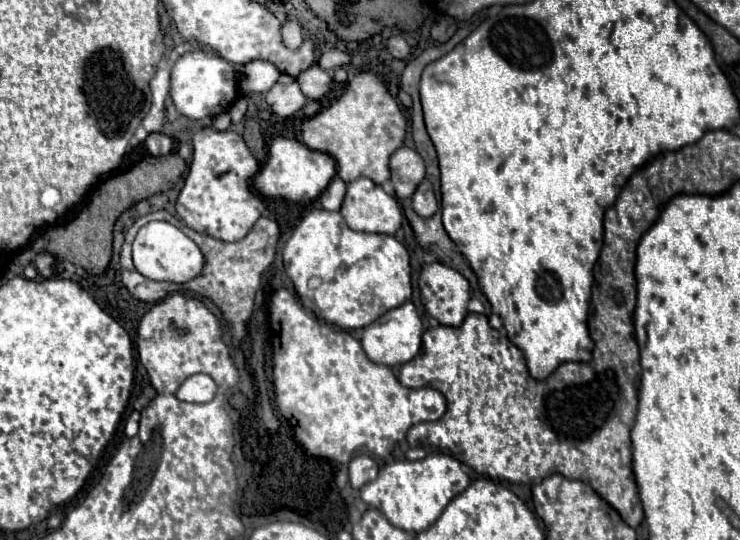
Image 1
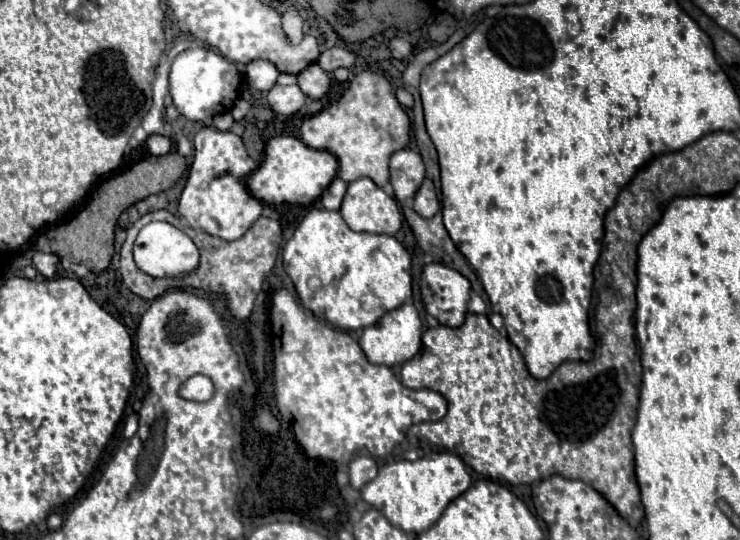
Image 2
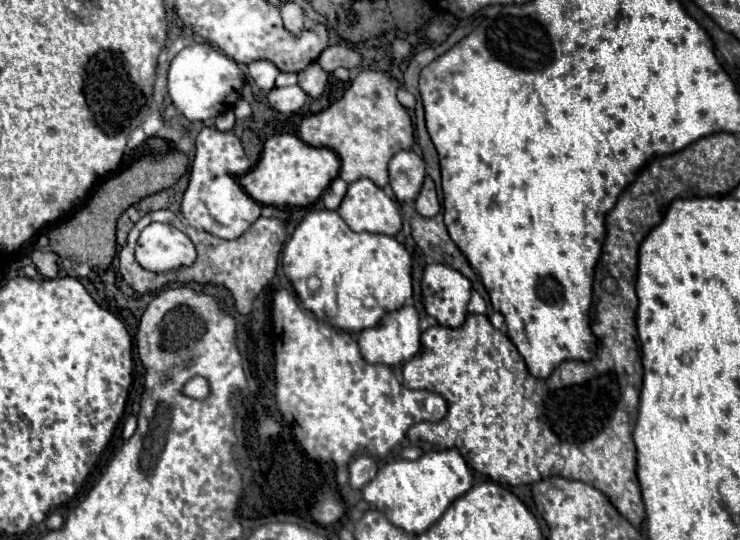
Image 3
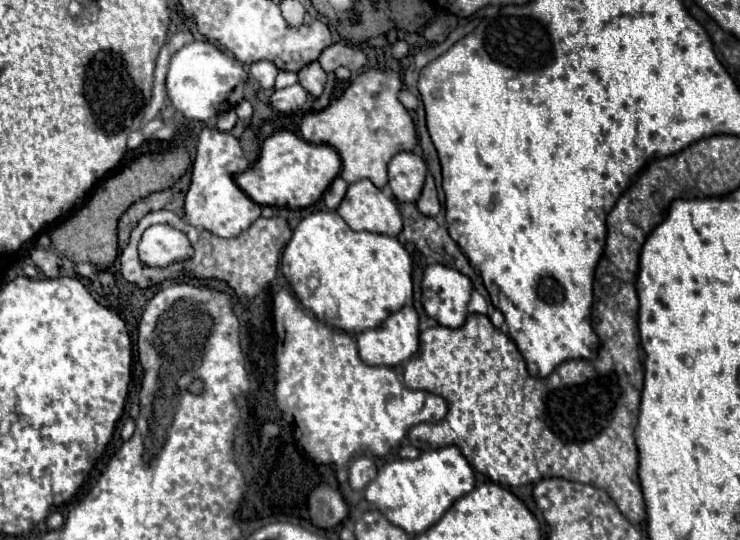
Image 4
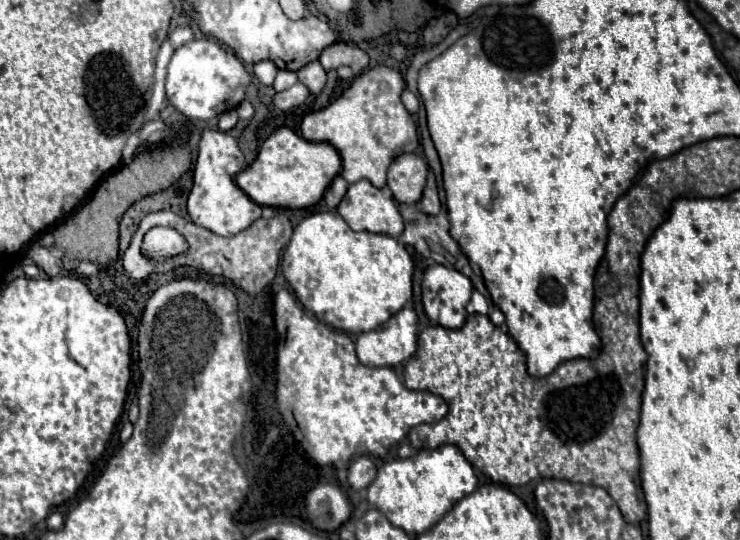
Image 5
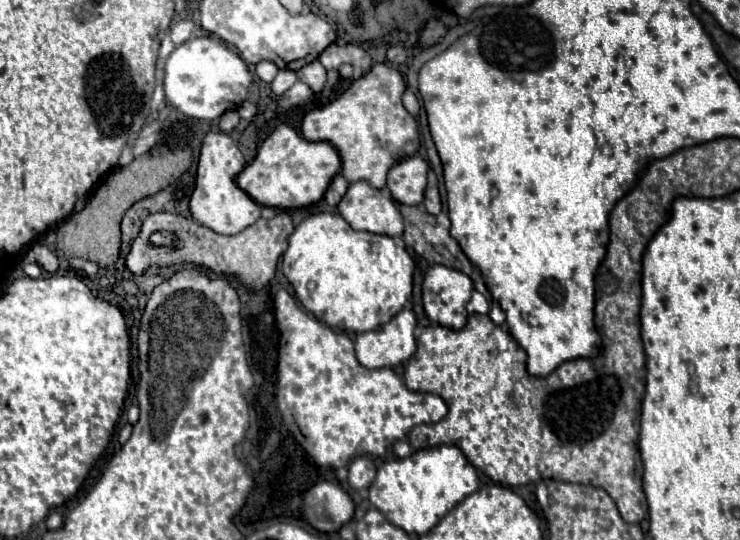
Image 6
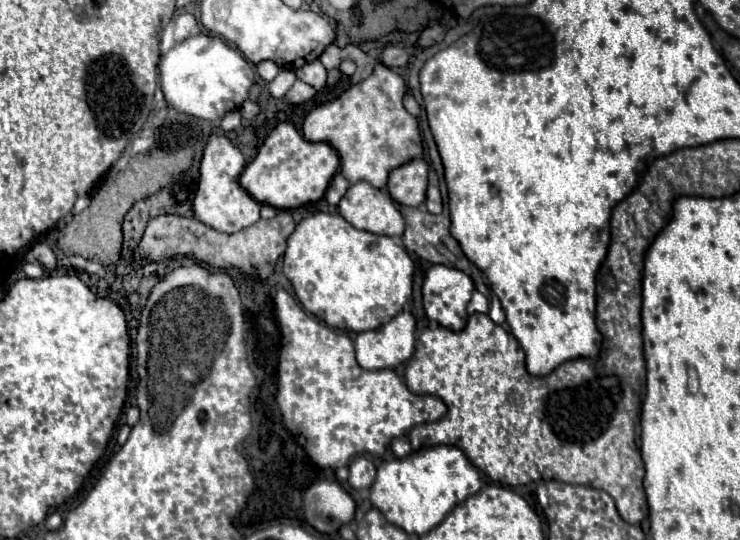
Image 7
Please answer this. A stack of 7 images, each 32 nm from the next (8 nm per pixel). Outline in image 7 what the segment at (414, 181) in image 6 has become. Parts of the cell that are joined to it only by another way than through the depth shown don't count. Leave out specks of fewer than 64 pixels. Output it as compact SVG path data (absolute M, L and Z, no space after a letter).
M414 158L404 166L398 166L388 176L388 192L398 204L420 206L426 198L428 164L422 158Z

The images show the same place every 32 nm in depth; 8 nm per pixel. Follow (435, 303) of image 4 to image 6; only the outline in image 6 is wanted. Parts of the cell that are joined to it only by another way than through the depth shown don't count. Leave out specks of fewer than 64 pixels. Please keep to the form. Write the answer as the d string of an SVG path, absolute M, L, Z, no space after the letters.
M434 264L422 282L424 310L440 326L460 330L466 322L466 304L472 296L472 280L452 268Z

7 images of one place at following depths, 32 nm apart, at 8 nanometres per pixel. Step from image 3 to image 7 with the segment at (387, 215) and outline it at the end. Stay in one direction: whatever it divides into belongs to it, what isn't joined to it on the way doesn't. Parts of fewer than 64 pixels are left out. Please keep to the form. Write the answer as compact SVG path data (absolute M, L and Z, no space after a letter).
M368 182L352 184L340 200L338 212L356 230L384 236L402 236L404 232L404 218L394 206L394 200Z

